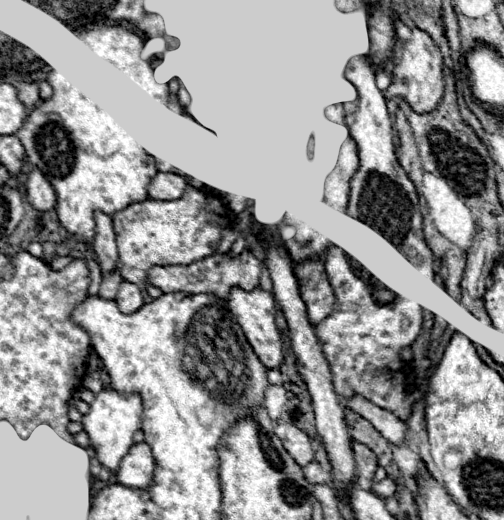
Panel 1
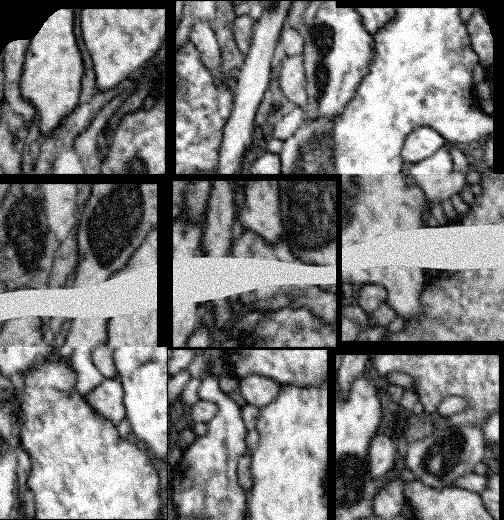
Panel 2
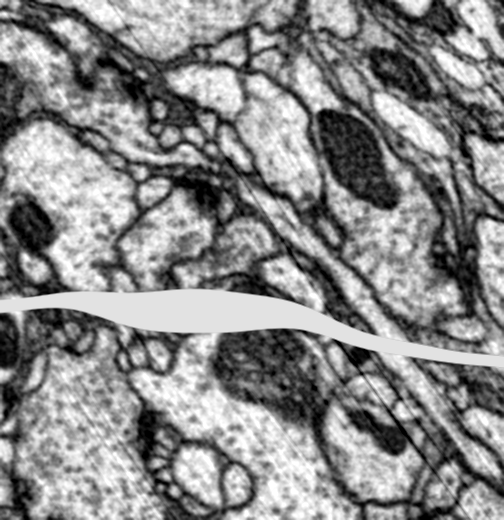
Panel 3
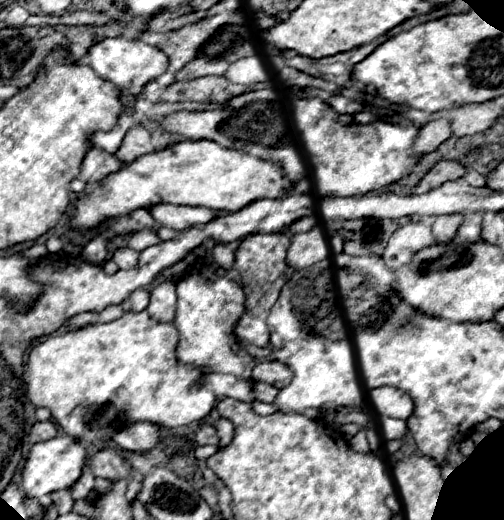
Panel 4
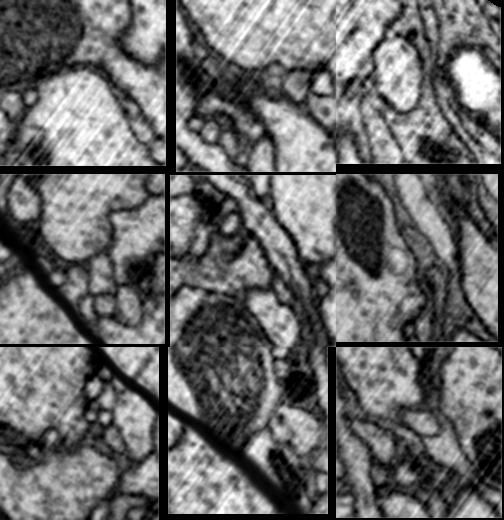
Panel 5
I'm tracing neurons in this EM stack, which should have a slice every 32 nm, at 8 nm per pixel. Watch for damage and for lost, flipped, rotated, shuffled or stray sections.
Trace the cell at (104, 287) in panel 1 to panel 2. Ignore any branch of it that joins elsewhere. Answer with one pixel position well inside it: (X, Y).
(384, 315)

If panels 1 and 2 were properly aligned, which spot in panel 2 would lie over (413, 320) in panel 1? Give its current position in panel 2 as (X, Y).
(128, 129)

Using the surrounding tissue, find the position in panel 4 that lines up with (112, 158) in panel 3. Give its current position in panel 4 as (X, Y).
(106, 317)

